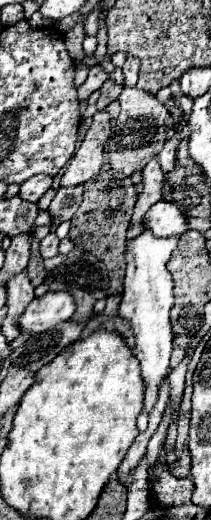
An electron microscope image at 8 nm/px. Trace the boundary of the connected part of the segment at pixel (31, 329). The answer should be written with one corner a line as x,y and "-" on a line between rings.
46,292
42,298
34,298
20,316
20,332
40,334
52,330
56,324
72,318
76,306
68,292

